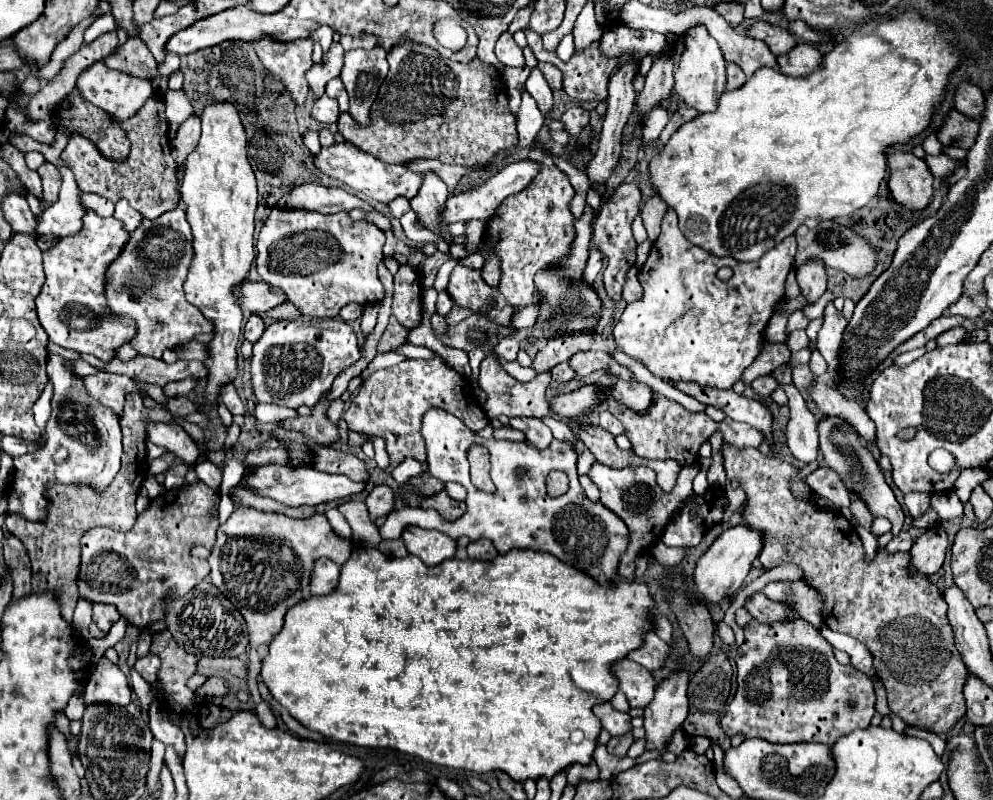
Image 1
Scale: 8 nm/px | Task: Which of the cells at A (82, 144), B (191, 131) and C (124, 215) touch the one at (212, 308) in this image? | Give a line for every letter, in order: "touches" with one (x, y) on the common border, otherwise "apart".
A: touches (180, 193)
B: touches (198, 139)
C: apart

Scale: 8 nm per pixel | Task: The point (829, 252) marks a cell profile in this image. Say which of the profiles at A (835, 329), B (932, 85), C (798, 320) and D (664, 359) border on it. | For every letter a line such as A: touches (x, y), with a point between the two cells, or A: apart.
A: apart
B: touches (816, 225)
C: apart
D: touches (796, 248)

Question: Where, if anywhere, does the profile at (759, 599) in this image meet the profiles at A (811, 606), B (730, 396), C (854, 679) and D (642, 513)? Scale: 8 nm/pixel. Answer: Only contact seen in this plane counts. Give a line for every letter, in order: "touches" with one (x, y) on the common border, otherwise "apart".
A: touches (773, 599)
B: apart
C: touches (773, 621)
D: apart

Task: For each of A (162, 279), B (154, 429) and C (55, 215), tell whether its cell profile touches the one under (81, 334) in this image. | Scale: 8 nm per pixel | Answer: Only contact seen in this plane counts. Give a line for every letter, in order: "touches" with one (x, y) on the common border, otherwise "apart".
A: touches (105, 296)
B: apart
C: touches (80, 227)

